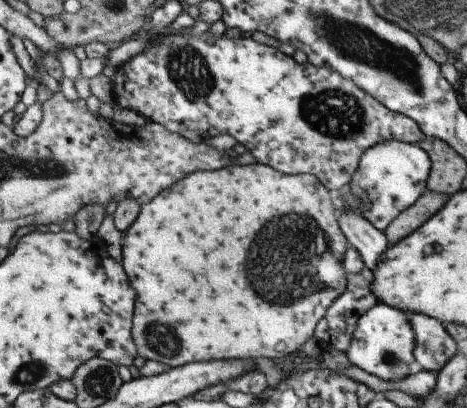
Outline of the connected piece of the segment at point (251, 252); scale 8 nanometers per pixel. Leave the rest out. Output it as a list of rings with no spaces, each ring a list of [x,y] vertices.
[[[229,165],[216,171],[195,171],[179,183],[164,190],[155,199],[142,206],[137,220],[124,235],[122,264],[137,293],[134,316],[134,336],[139,355],[144,360],[156,360],[169,369],[203,360],[231,360],[231,358],[285,358],[300,352],[301,346],[316,334],[317,325],[328,314],[329,308],[348,288],[344,260],[348,236],[340,227],[335,193],[311,173],[288,175],[271,165]]]

